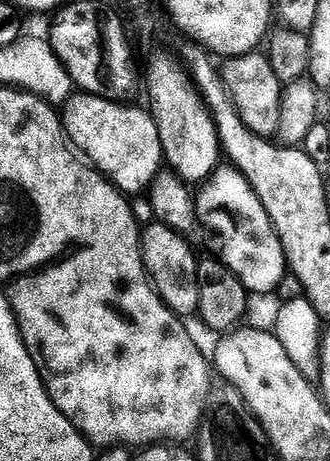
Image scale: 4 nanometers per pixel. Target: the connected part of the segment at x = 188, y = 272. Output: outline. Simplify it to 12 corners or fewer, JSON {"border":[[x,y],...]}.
{"border":[[141,229],[161,302],[182,319],[199,307],[199,257],[186,234]]}

